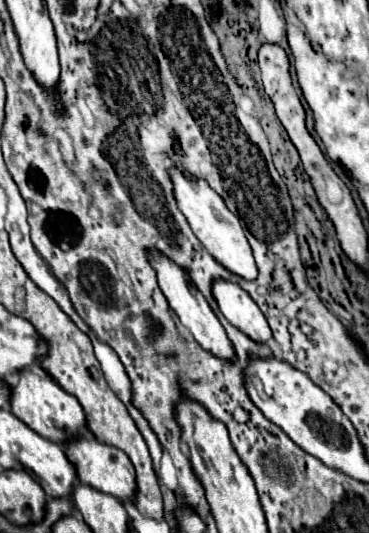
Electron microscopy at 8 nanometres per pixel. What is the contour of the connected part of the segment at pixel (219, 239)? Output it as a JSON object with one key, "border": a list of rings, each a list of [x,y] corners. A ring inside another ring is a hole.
{"border":[[[170,167],[168,175],[174,185],[174,199],[178,209],[190,223],[190,229],[194,231],[194,235],[208,249],[208,253],[232,273],[238,273],[244,279],[256,279],[258,271],[252,257],[252,249],[246,241],[246,235],[242,231],[238,217],[230,213],[230,209],[226,209],[226,203],[222,201],[222,197],[218,197],[218,193],[214,193],[214,189],[210,189],[210,185],[204,179],[186,173],[182,167]]]}

